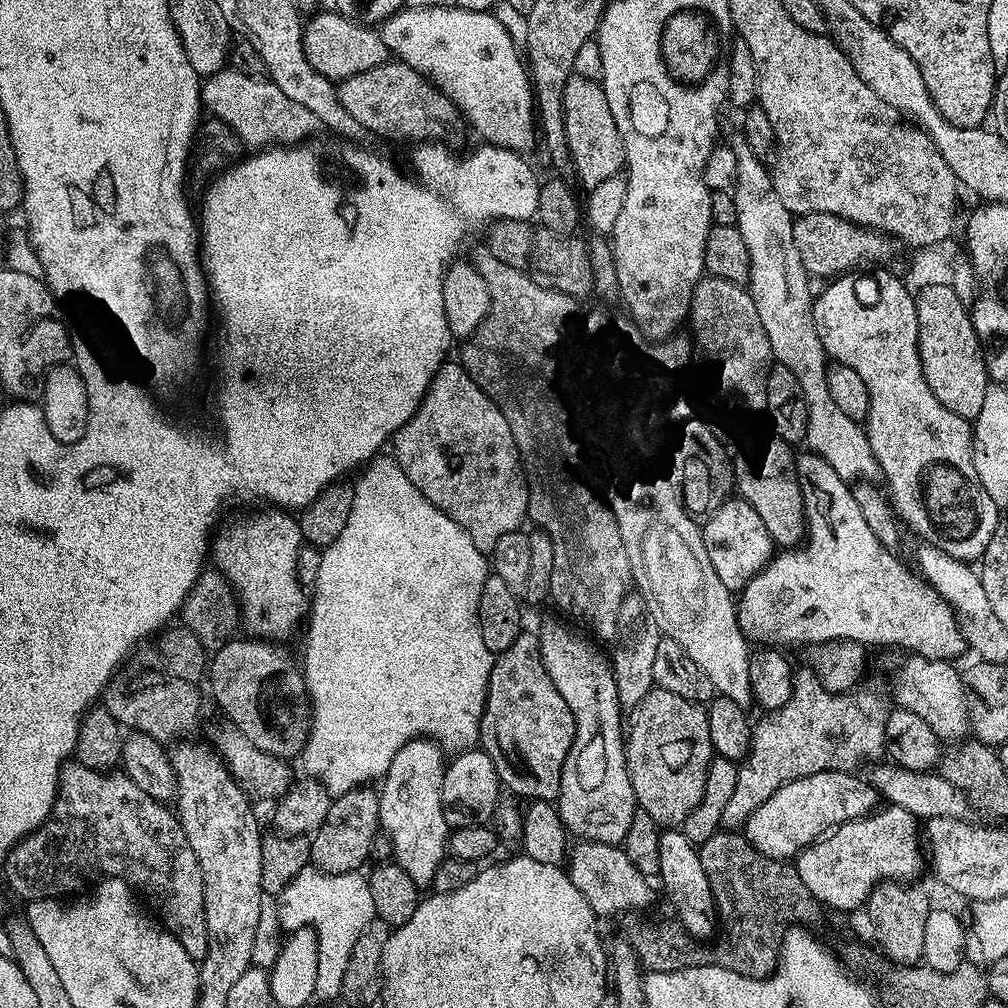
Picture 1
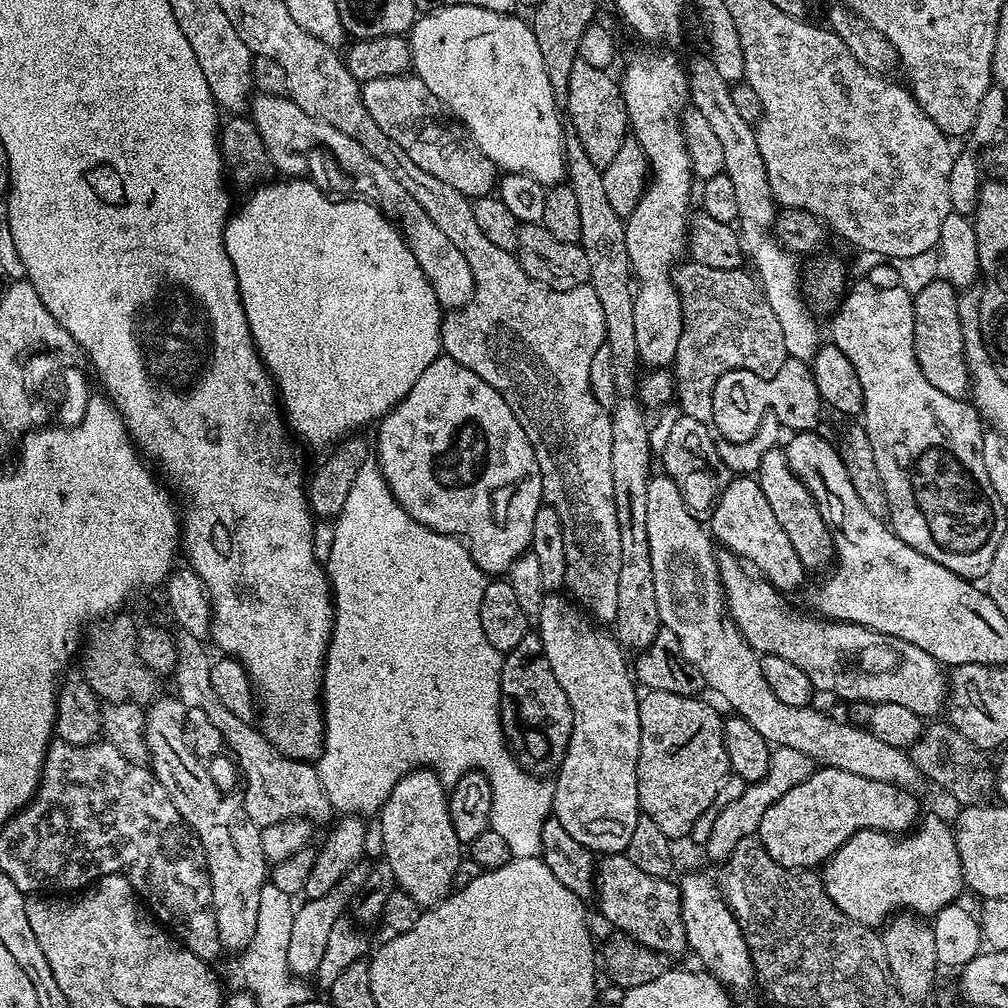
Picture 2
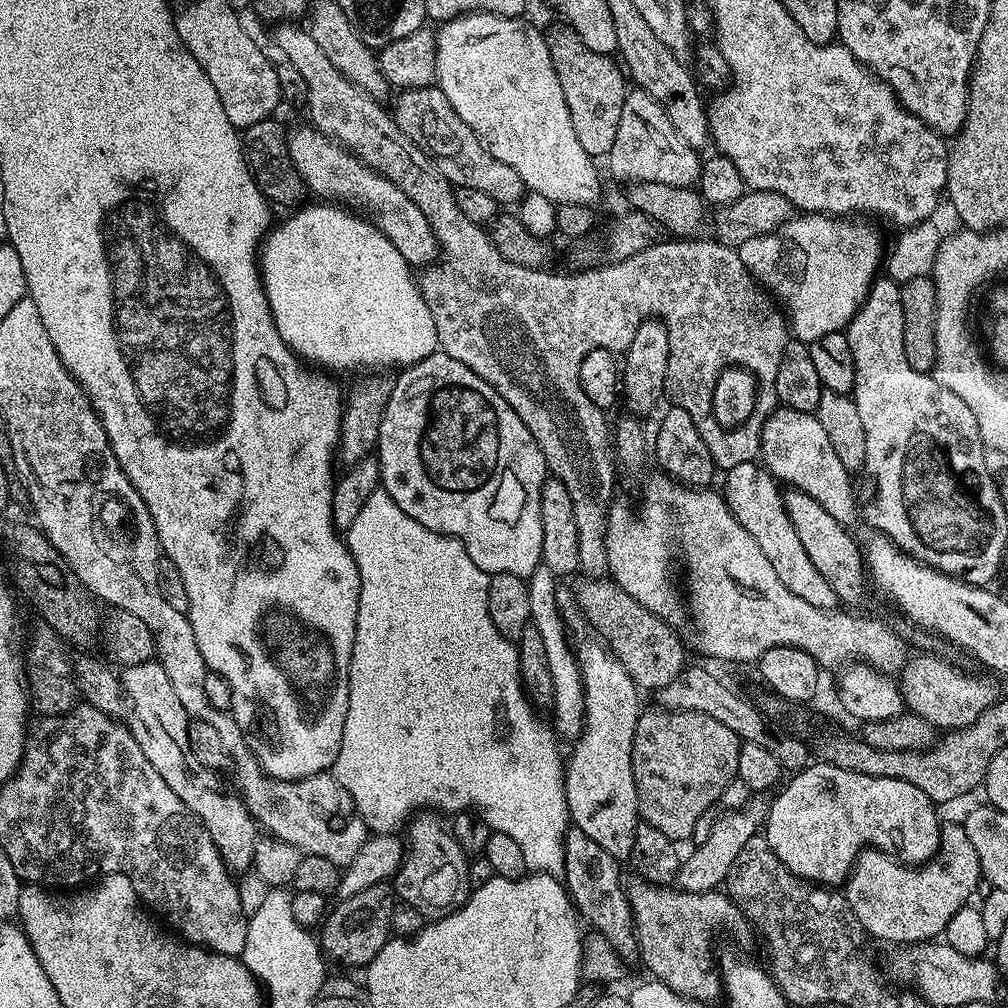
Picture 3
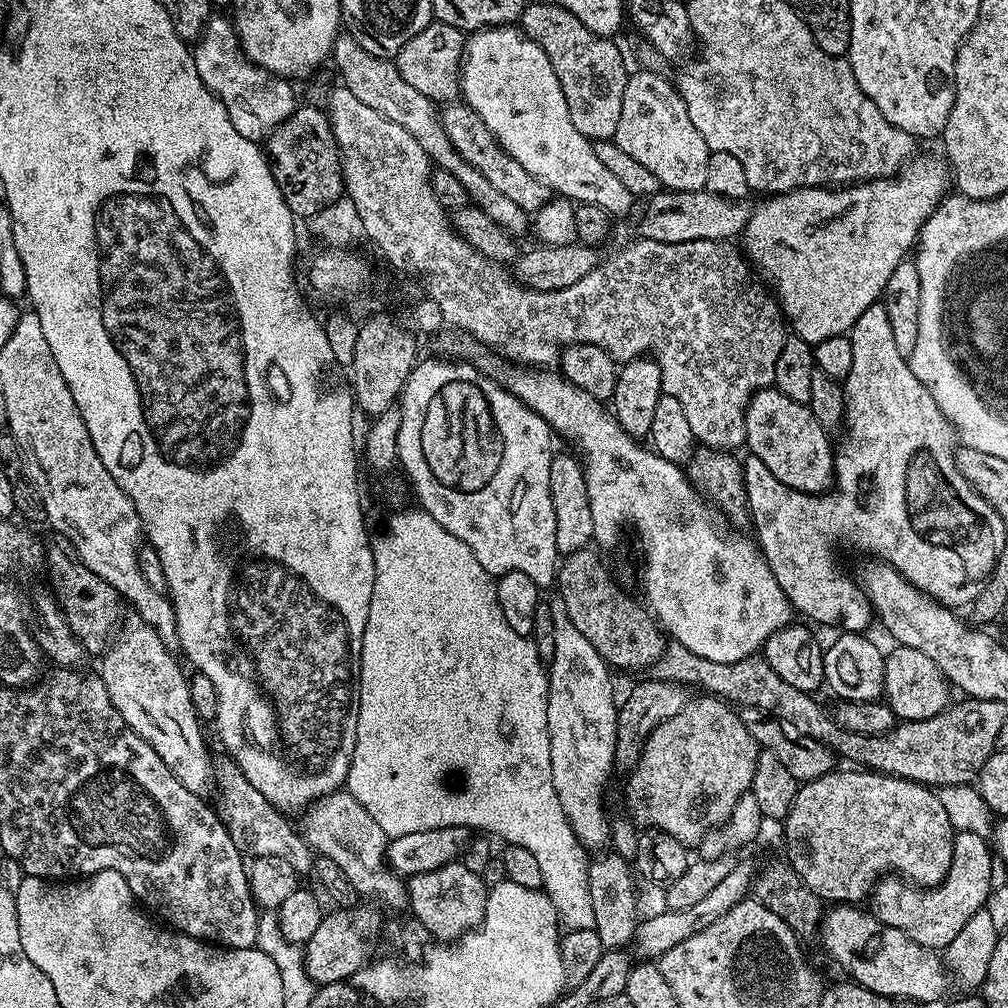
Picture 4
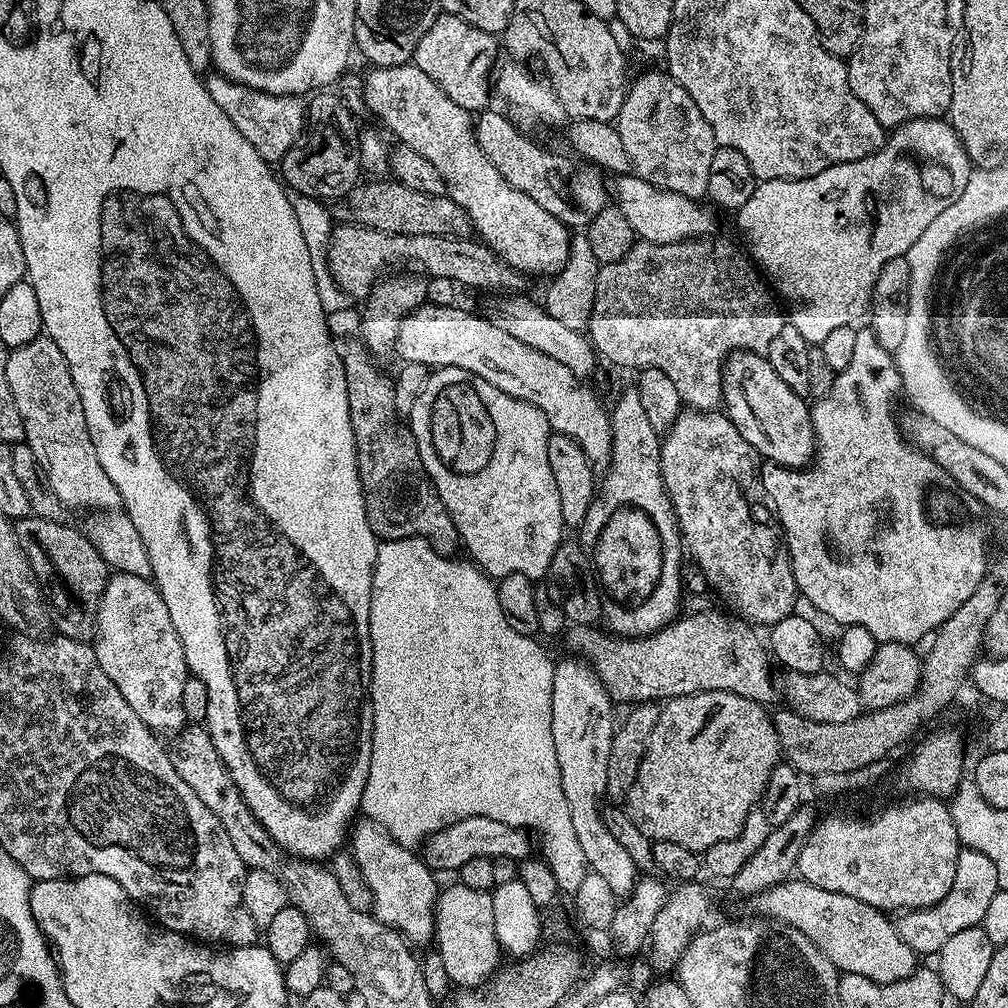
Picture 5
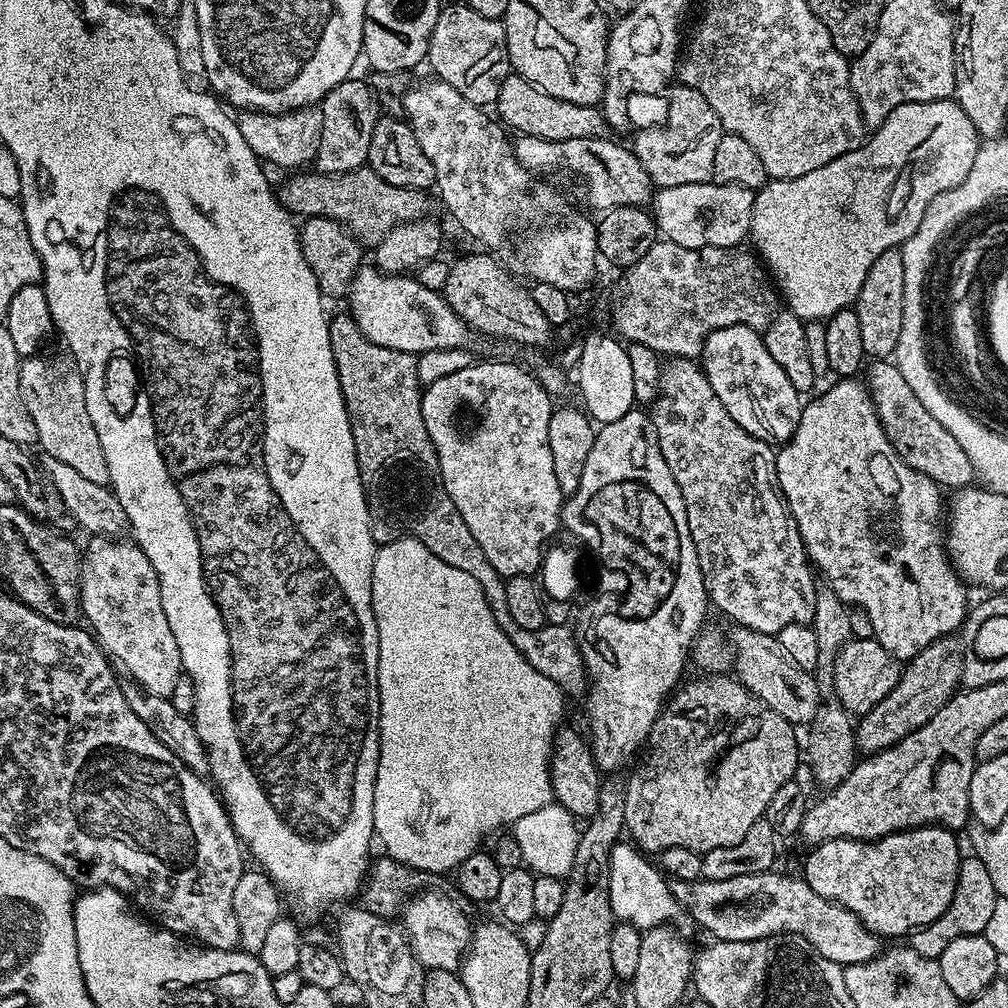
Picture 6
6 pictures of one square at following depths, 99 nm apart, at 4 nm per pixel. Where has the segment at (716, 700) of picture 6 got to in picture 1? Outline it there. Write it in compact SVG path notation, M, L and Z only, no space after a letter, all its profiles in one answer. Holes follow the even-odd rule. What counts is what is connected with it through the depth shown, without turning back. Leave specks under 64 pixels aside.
M653 687L631 713L632 729L626 732L625 756L639 811L672 830L702 802L706 774L713 758L710 722L705 705L678 698L670 690Z

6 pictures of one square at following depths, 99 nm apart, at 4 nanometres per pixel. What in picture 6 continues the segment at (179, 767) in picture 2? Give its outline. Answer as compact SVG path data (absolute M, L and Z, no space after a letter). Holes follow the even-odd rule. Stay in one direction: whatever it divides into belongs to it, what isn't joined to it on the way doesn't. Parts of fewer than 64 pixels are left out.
M92 536L89 541L80 561L80 610L83 619L88 619L87 627L94 633L96 643L117 665L120 663L141 688L155 696L171 697L182 675L180 651L178 642L174 642L174 630L170 630L170 622L166 622L166 610L162 610L158 574L154 574L150 558L146 558L140 547L128 538Z

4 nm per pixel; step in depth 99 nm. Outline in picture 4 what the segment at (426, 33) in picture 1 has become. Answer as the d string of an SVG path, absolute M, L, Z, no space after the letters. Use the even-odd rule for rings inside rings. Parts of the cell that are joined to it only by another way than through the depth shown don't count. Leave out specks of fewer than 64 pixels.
M519 27L482 28L467 37L460 70L460 91L463 103L480 115L498 143L557 197L576 204L598 206L613 217L624 216L631 210L634 198L630 190L626 190L626 186L622 186L617 176L610 174L599 160L598 154L594 154L593 141L578 134L574 122L570 122L570 110L566 110L566 98L558 74L554 74L554 66L550 66L550 58L546 58L542 46L524 35Z

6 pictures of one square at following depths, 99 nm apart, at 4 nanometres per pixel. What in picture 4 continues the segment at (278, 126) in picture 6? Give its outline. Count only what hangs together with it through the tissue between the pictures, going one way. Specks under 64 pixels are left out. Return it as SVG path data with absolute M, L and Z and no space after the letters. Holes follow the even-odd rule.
M213 14L209 16L204 32L200 35L200 39L195 41L192 57L194 66L198 66L198 78L202 78L202 82L206 82L209 90L220 99L222 106L226 106L226 114L230 114L230 122L234 122L234 130L238 130L238 134L242 134L242 138L250 138L257 142L267 141L268 135L279 124L286 122L298 107L298 92L292 89L295 87L285 77L275 76L262 66L248 60L247 54L240 48L236 25L227 15Z

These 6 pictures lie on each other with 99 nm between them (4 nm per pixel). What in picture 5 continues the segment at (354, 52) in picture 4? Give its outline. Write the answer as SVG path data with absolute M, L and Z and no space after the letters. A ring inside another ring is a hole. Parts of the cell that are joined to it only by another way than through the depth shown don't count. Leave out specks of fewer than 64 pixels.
M414 62L389 68L372 66L367 70L369 72L363 73L365 84L363 107L372 111L400 139L397 141L403 147L417 151L422 158L426 158L437 167L444 180L445 193L452 201L467 210L473 231L479 239L519 272L525 274L531 274L532 271L558 273L567 262L567 256L570 253L569 229L558 218L543 212L538 202L534 202L534 198L530 198L528 194L523 194L520 190L514 190L514 186L506 182L498 168L478 146L473 115L452 101L432 78L427 77L422 70L417 68Z

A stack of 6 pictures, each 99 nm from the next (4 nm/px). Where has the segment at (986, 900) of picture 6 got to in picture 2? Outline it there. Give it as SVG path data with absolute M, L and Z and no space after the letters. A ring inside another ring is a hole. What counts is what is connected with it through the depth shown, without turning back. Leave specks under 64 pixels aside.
M926 816L907 834L893 835L873 828L855 832L822 865L822 879L826 894L830 894L830 902L834 902L834 906L838 906L842 914L854 918L854 922L880 926L889 918L903 912L915 914L921 918L932 918L948 904L955 904L961 899L960 891L965 891L966 885L953 825L949 821L947 824L940 816Z

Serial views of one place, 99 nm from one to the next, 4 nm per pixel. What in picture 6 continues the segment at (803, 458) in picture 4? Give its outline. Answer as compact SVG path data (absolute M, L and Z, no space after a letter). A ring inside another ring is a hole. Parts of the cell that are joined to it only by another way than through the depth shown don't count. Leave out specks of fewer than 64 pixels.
M726 326L710 333L704 340L702 371L714 394L718 394L718 402L726 406L726 414L730 414L746 434L779 446L798 430L801 393L790 386L790 378L786 378L782 366L770 358L763 335L750 326Z

